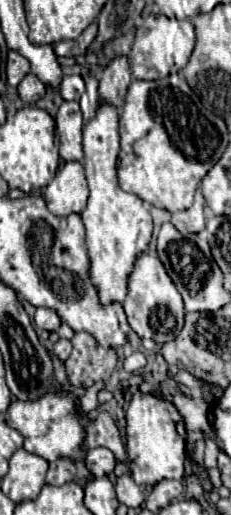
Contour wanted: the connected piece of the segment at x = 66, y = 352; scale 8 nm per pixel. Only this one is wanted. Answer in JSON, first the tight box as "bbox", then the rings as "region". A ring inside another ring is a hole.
{"bbox":[54,338,72,360],"region":[[[60,338],[60,340],[54,344],[54,354],[56,354],[60,360],[66,360],[66,358],[70,356],[70,352],[72,352],[72,344],[70,344],[70,340]]]}

